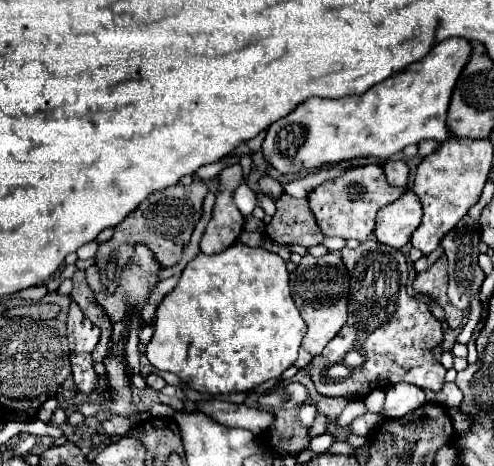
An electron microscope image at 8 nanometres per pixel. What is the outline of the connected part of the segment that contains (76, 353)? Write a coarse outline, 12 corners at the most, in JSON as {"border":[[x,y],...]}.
{"border":[[69,308],[67,338],[75,386],[91,396],[97,382],[91,352],[99,328]]}

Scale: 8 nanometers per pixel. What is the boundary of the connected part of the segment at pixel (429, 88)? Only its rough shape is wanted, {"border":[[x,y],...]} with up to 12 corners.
{"border":[[449,38],[363,94],[273,122],[283,174],[447,140],[471,42]]}

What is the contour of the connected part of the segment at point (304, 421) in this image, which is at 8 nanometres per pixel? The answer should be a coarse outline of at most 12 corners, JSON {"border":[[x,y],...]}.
{"border":[[305,402],[297,422],[311,428],[317,418],[315,404]]}

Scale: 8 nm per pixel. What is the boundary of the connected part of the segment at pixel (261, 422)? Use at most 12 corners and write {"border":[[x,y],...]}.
{"border":[[221,400],[199,402],[219,424],[265,432],[275,422],[267,410]]}

